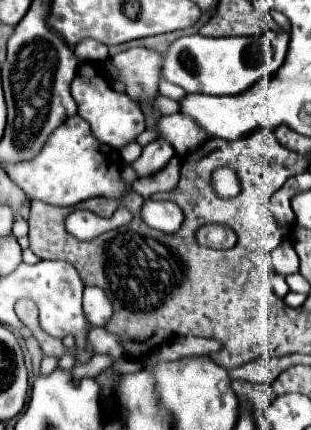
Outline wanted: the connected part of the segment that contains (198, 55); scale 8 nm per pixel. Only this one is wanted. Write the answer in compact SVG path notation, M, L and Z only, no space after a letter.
M267 31L253 37L203 37L189 35L177 39L163 59L163 79L183 87L187 93L237 95L247 91L255 81L275 75L283 65L289 47L289 31Z

